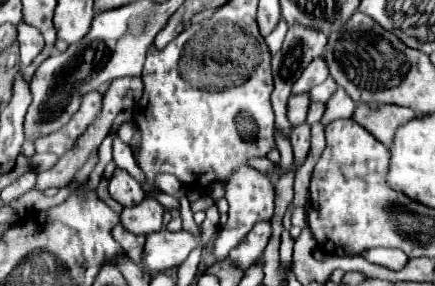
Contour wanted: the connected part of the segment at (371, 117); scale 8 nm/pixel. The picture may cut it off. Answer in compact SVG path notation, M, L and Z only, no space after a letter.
M360 103L354 111L352 117L356 123L366 127L378 141L382 141L388 149L392 147L394 133L400 125L406 125L408 121L416 119L416 113L406 109L406 107L394 107L394 105L384 105L380 109L370 109L368 105Z

